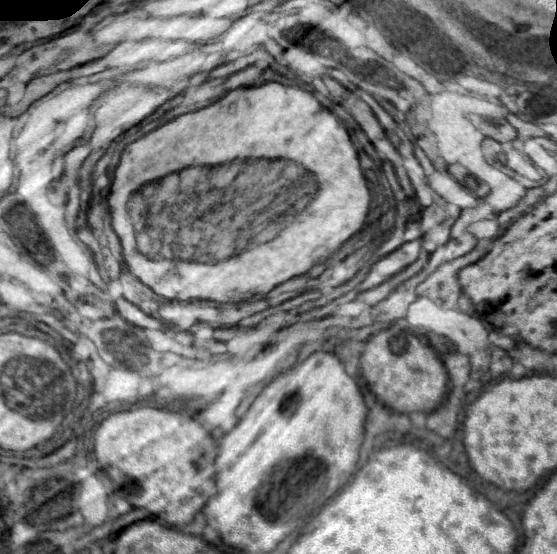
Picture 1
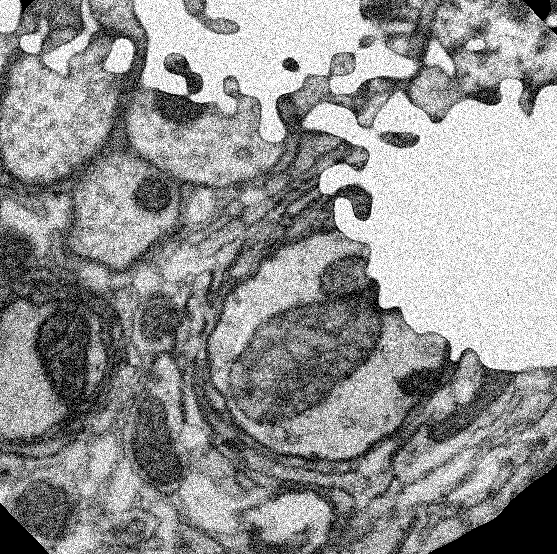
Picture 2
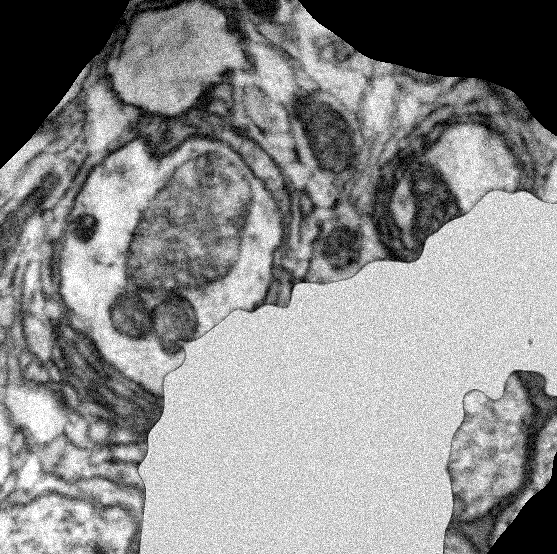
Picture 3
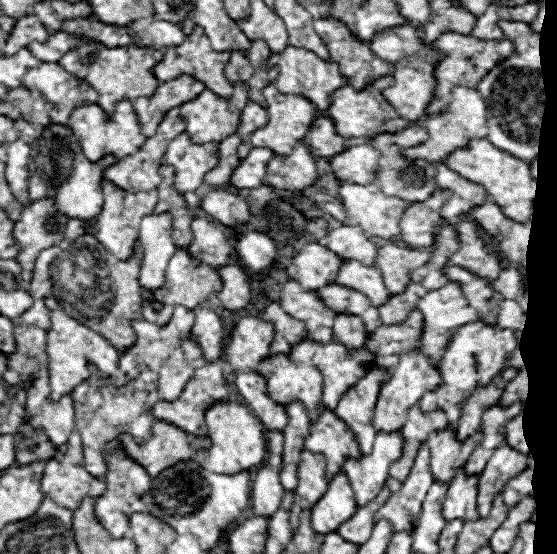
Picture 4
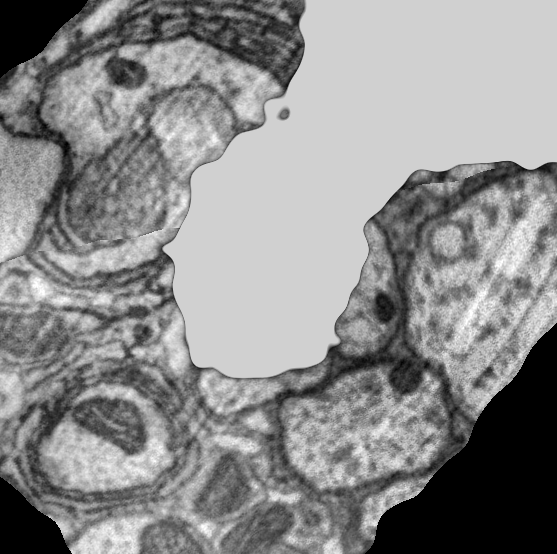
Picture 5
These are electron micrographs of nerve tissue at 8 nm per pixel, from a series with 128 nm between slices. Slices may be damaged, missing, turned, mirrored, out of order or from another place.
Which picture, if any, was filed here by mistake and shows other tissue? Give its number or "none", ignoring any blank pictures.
4

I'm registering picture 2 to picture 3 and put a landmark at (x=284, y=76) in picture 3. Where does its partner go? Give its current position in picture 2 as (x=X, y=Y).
(x=187, y=499)

